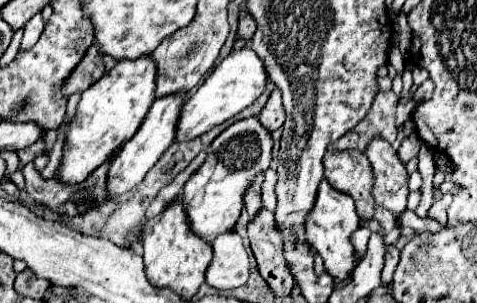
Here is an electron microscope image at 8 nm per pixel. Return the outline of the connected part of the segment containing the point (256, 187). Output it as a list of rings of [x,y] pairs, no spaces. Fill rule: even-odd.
[[[255,177],[253,183],[251,183],[251,187],[245,193],[245,209],[249,213],[249,219],[255,217],[255,213],[259,213],[259,207],[263,207],[261,185],[263,185],[263,177]]]

